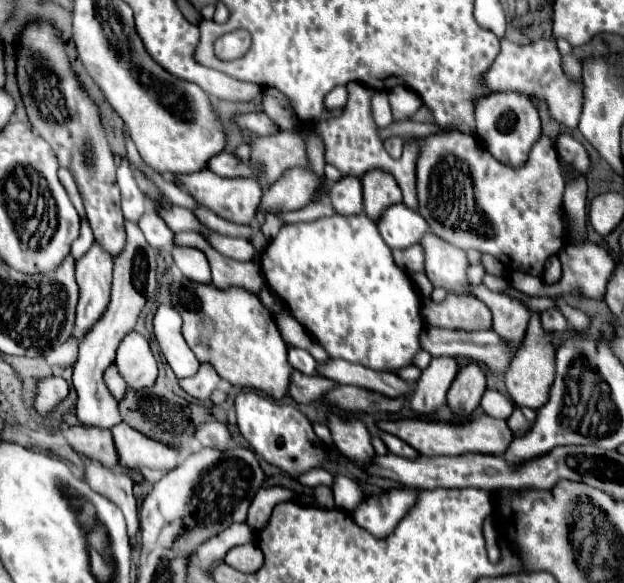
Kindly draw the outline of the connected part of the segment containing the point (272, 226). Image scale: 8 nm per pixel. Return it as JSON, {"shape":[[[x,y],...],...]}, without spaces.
{"shape":[[[265,215],[265,223],[261,225],[261,231],[267,239],[273,239],[281,229],[281,221],[277,215]]]}

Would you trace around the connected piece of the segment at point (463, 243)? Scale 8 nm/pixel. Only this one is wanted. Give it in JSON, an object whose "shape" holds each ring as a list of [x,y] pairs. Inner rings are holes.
{"shape":[[[461,131],[429,135],[421,139],[417,159],[419,211],[431,231],[451,245],[465,251],[483,249],[481,253],[495,255],[509,269],[541,277],[545,261],[561,251],[565,241],[563,223],[567,225],[567,217],[561,219],[565,183],[555,159],[555,147],[545,135],[533,145],[529,161],[521,169],[501,165],[473,135]],[[469,189],[473,191],[477,221],[469,221]]]}

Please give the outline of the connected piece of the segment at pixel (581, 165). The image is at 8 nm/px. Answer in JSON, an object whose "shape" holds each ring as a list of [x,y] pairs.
{"shape":[[[559,133],[555,147],[559,151],[559,155],[563,157],[565,163],[569,163],[571,167],[575,167],[579,173],[589,173],[591,169],[591,157],[587,153],[587,149],[583,147],[583,143],[579,139],[575,139],[569,133]]]}

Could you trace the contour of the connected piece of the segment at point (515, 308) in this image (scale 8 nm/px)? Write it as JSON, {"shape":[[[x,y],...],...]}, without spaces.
{"shape":[[[473,285],[473,295],[481,299],[493,313],[493,329],[507,339],[507,341],[517,341],[525,335],[531,309],[515,297],[503,295],[503,293],[493,293],[485,285]]]}

